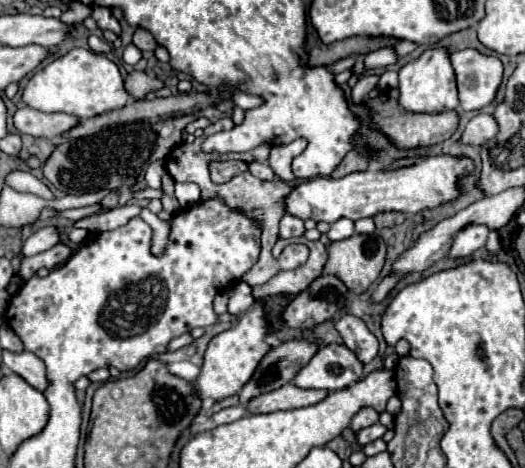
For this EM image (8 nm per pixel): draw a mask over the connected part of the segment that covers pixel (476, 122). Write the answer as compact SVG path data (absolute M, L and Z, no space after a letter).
M477 115L473 117L467 127L465 127L465 133L461 137L461 143L471 143L471 145L483 145L487 143L491 137L495 137L497 133L497 125L495 125L495 119L493 115Z

